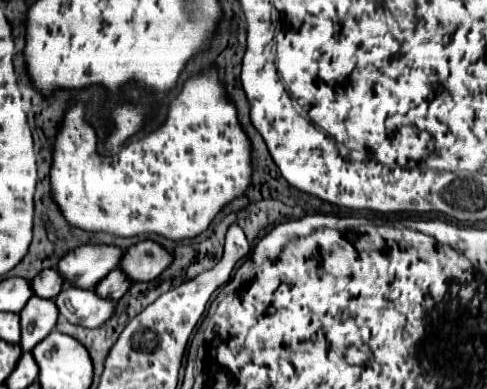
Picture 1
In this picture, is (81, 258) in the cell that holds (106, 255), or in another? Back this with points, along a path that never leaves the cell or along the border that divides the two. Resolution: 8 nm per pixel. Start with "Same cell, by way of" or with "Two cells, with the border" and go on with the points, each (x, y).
Same cell, by way of (93, 256)

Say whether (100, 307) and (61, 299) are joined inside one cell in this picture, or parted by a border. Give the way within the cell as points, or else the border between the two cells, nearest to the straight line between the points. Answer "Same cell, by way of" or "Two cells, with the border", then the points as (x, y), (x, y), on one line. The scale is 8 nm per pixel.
Same cell, by way of (71, 293)

